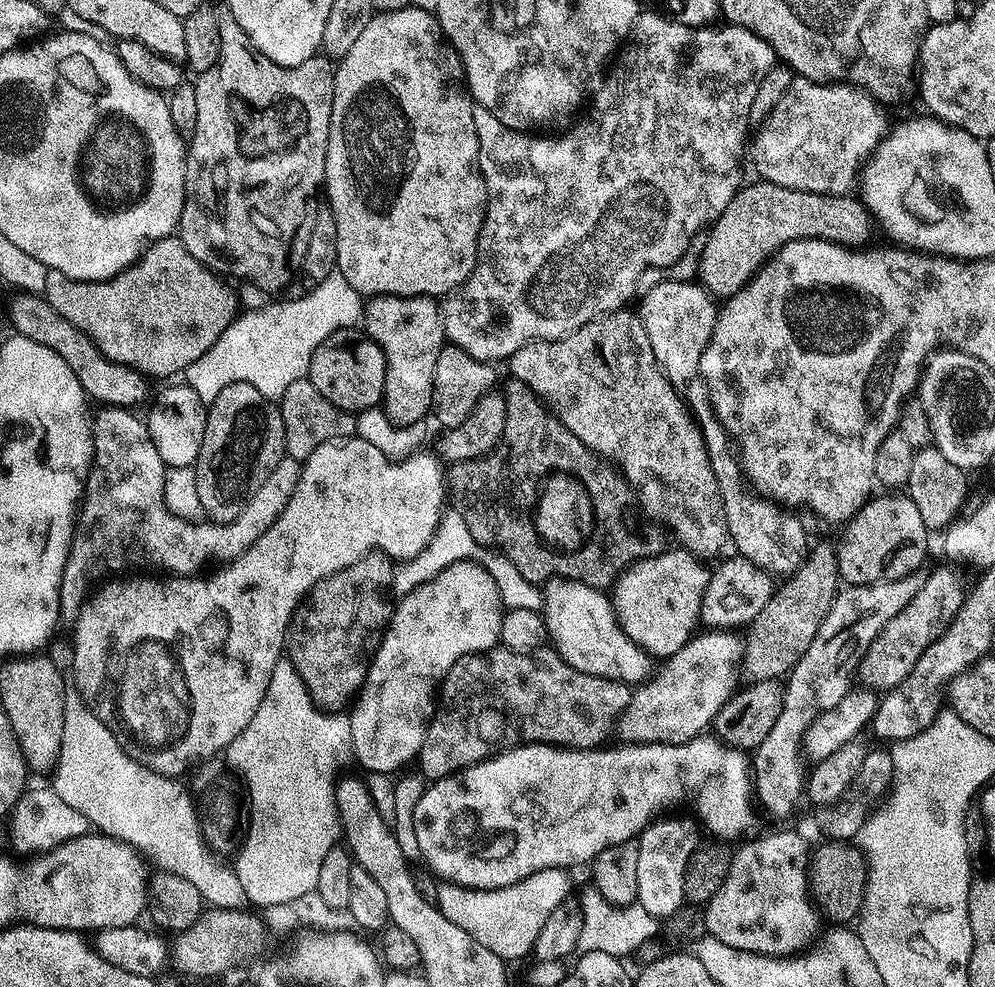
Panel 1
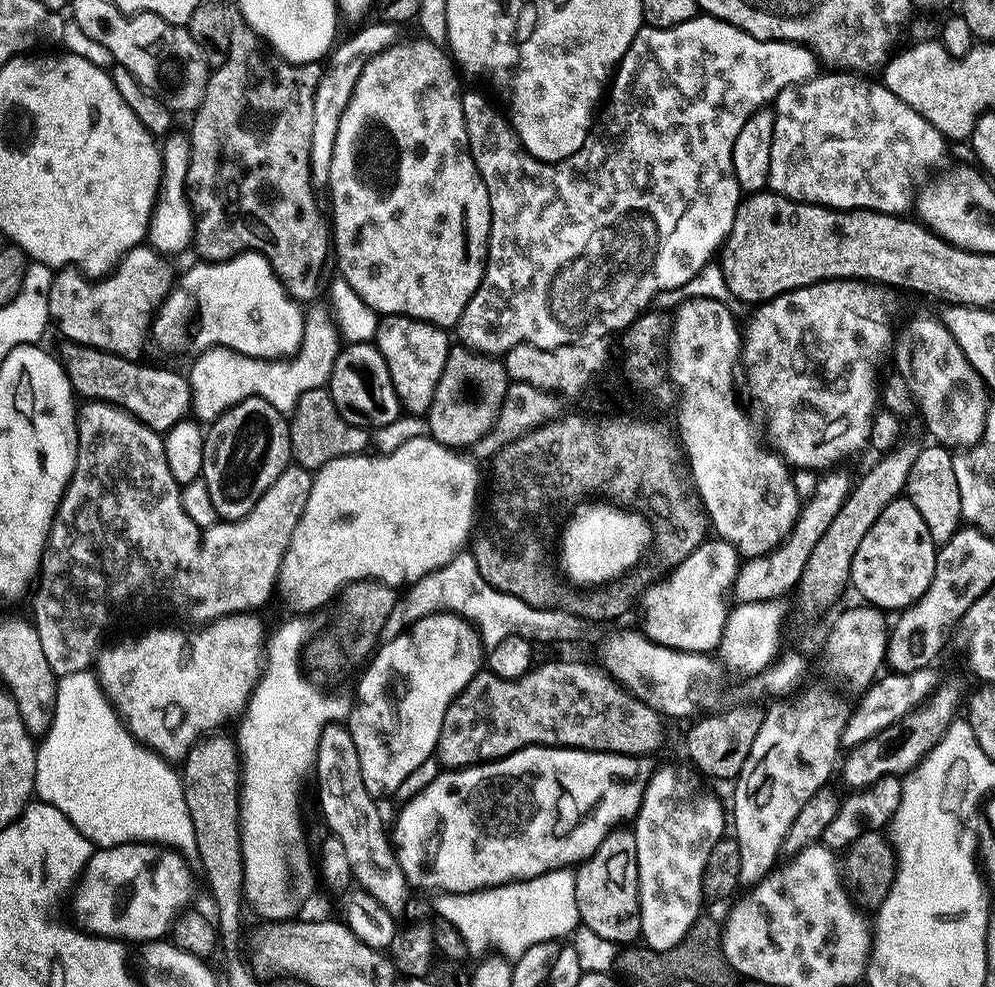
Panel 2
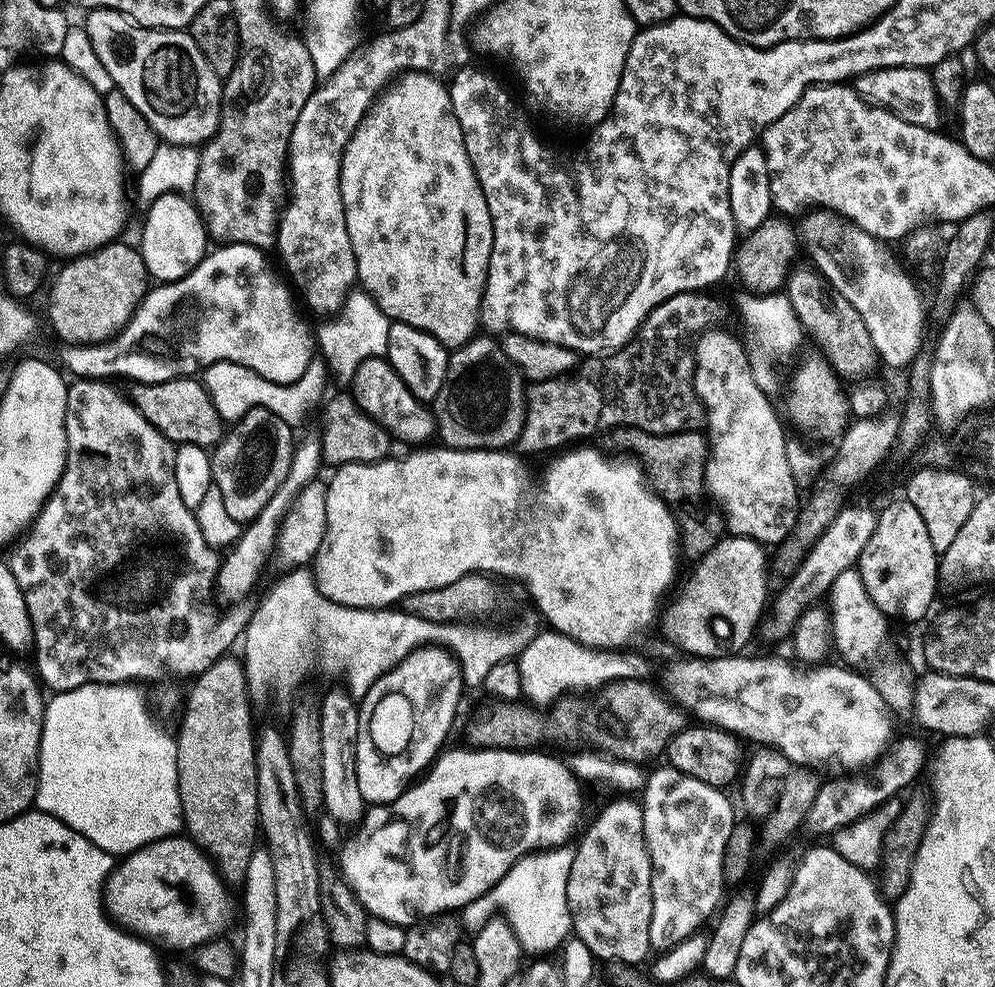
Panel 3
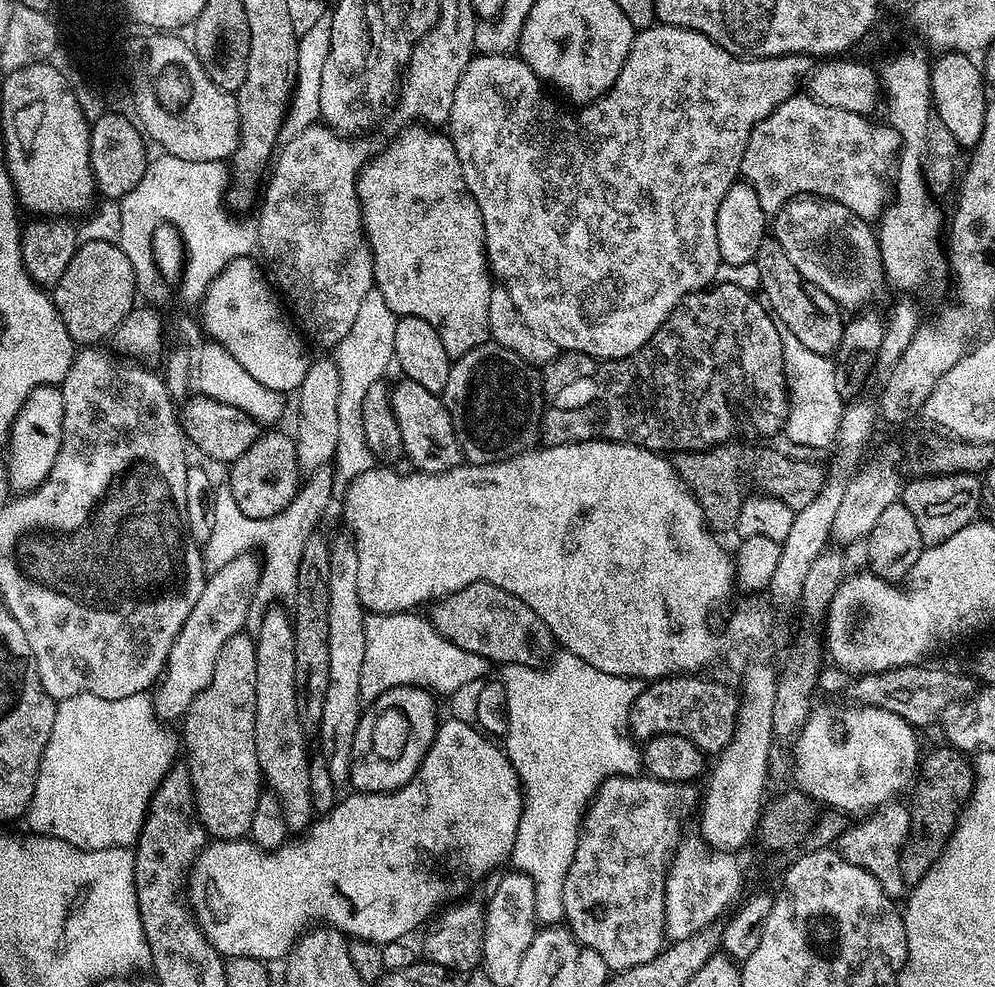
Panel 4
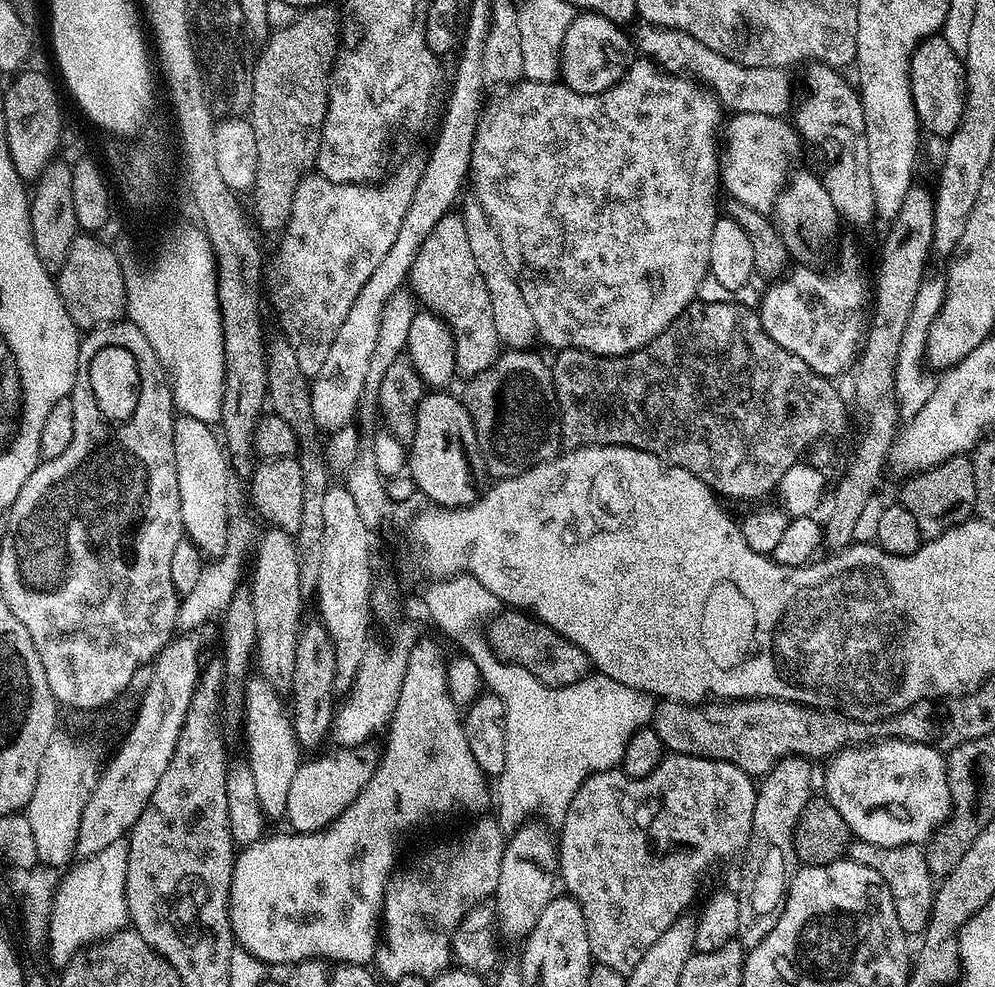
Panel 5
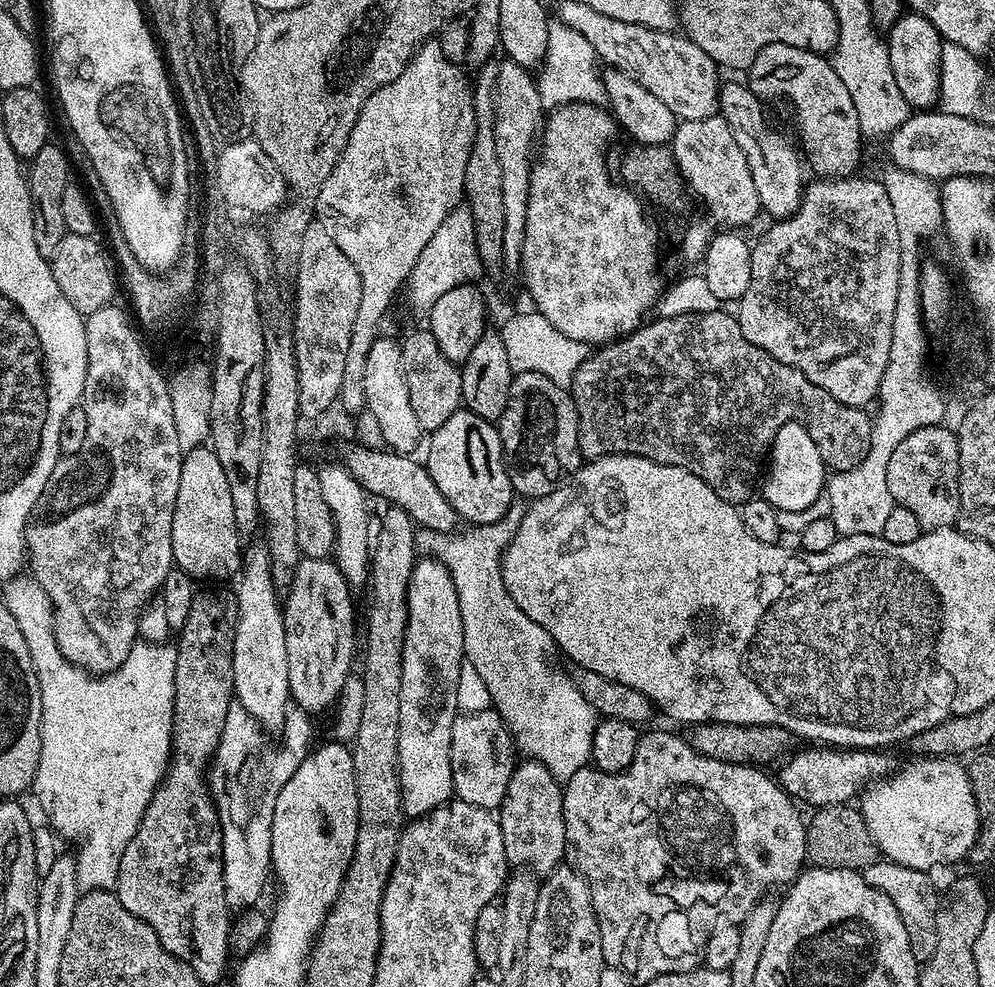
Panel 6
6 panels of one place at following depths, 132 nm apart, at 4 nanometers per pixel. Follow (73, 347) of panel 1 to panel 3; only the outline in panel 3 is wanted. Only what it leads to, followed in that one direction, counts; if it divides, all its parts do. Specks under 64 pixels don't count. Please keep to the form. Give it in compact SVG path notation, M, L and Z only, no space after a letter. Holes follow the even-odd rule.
M180 376L176 380L167 380L161 384L129 383L126 395L133 406L159 430L173 445L193 444L199 448L211 449L219 444L221 436L226 431L225 421L221 419L218 410L214 410L214 402L208 397L199 379Z

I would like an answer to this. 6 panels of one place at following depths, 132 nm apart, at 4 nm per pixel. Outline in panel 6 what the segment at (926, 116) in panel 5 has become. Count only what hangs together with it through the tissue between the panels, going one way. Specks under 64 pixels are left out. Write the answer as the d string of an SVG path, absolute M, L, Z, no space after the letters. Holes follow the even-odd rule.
M901 15L886 32L890 67L898 89L912 110L928 110L940 98L940 59L942 37L925 16ZM908 15L908 16L907 16Z

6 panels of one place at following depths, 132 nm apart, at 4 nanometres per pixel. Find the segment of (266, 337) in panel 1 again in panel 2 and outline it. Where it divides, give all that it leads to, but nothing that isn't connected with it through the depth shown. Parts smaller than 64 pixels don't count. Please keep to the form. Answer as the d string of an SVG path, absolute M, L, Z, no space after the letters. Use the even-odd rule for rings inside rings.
M327 307L307 309L304 318L304 337L300 342L300 348L297 349L291 358L277 358L274 360L259 360L254 356L247 356L242 352L236 352L230 348L208 348L199 353L192 364L192 369L186 372L188 384L192 388L192 406L191 415L196 417L200 412L217 412L219 416L232 408L238 402L242 402L251 396L262 398L274 406L274 410L291 414L295 412L298 402L304 396L315 393L327 385L330 374L334 370L336 355L340 353L342 347L342 337L340 329L337 327L333 313Z

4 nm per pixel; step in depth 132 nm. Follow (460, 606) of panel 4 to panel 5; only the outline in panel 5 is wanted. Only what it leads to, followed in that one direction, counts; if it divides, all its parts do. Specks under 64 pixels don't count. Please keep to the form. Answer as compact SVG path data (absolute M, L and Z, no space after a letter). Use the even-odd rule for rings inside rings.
M500 610L489 619L486 625L488 645L500 659L507 664L522 666L522 670L530 670L538 682L548 688L565 688L574 685L591 671L591 664L580 647L569 639L558 635L550 626L546 626L535 616L519 610Z

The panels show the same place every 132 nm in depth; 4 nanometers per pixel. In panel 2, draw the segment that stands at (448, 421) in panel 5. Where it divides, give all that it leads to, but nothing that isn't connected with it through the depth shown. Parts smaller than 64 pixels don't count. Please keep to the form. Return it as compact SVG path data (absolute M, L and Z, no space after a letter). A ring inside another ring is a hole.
M375 343L349 344L341 347L336 355L334 370L326 385L326 394L346 422L359 428L375 430L384 428L402 416L400 399L394 390L386 358L377 350Z

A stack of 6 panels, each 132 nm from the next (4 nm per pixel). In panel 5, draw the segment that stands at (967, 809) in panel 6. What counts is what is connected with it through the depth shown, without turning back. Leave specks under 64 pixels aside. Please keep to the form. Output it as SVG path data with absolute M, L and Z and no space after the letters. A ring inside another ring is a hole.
M884 738L877 748L868 746L849 746L843 752L837 752L827 761L824 772L823 795L842 814L849 833L855 839L874 842L874 846L902 846L919 844L932 839L936 829L952 815L950 786L946 782L945 753L928 744L915 744L909 740Z

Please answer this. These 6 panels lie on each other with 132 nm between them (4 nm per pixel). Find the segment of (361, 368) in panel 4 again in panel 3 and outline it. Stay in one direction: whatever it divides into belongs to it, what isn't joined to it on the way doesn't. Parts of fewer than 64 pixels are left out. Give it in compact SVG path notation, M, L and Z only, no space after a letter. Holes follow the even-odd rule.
M363 290L348 293L339 312L335 313L319 329L314 332L314 344L318 349L319 359L328 367L329 377L340 386L348 386L358 366L370 358L384 358L388 354L390 338L390 321L388 315L377 306L374 298L370 298Z

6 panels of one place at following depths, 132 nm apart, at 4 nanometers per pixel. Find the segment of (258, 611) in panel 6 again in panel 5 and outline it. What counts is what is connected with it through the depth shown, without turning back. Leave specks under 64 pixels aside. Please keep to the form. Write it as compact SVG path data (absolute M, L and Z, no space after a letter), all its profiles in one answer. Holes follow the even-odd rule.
M262 678L249 679L244 686L244 706L242 709L242 729L244 728L244 740L248 743L248 757L246 763L250 774L254 778L254 794L258 796L258 806L262 810L265 821L285 819L284 811L290 795L290 785L294 783L294 774L300 769L302 763L302 749L296 740L292 729L292 718L289 709L282 701L281 693L273 688Z

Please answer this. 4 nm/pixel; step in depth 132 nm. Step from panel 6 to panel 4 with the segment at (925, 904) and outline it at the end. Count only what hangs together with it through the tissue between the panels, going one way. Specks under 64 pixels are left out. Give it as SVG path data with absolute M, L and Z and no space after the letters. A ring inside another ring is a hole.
M889 802L875 812L865 815L861 824L853 823L835 842L834 850L850 866L866 870L879 884L892 901L896 902L905 895L906 881L900 869L900 851L909 843L912 829L912 815L907 803Z

